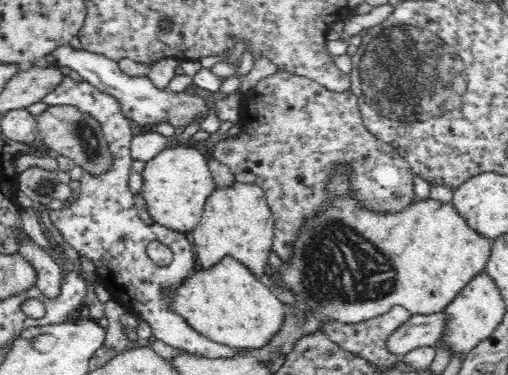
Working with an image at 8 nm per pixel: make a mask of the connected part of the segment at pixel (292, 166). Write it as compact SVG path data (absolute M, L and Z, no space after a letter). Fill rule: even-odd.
M276 71L241 98L239 110L239 125L213 147L211 154L230 168L236 183L258 185L264 191L275 220L272 250L284 263L293 257L295 242L306 222L333 207L333 194L327 190L327 184L336 173L342 173L348 179L346 197L356 199L358 205L374 213L399 213L418 200L414 193L415 176L406 159L364 126L359 100L351 90L334 93L310 77Z

